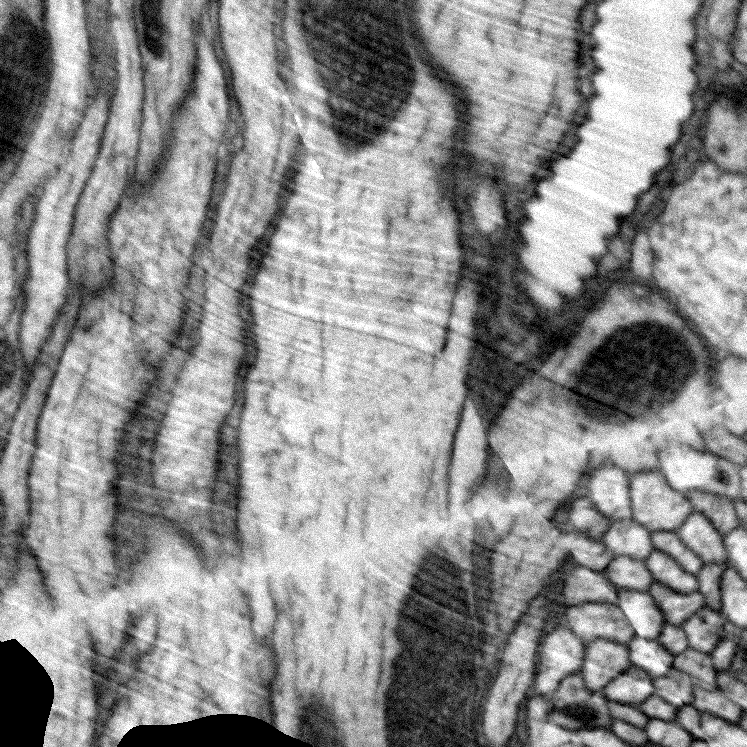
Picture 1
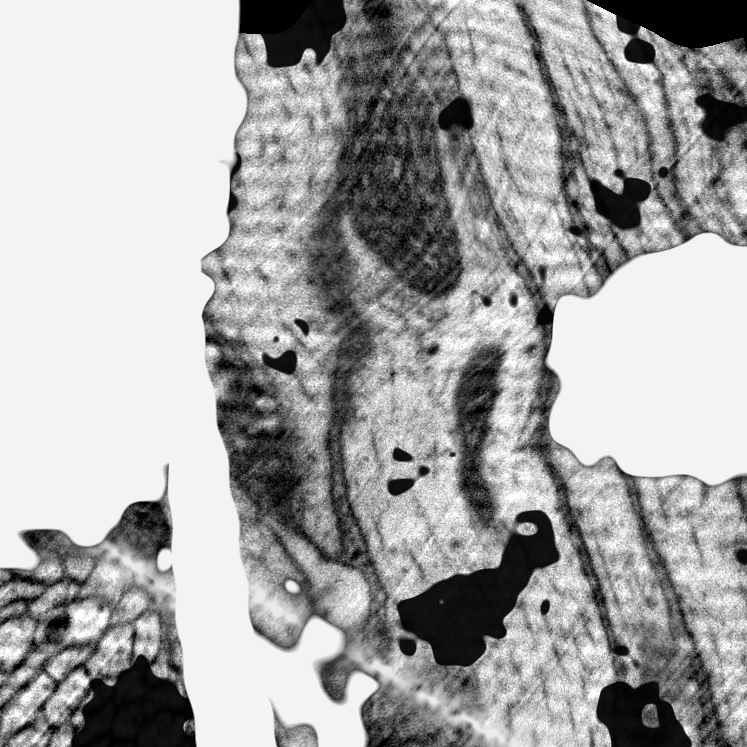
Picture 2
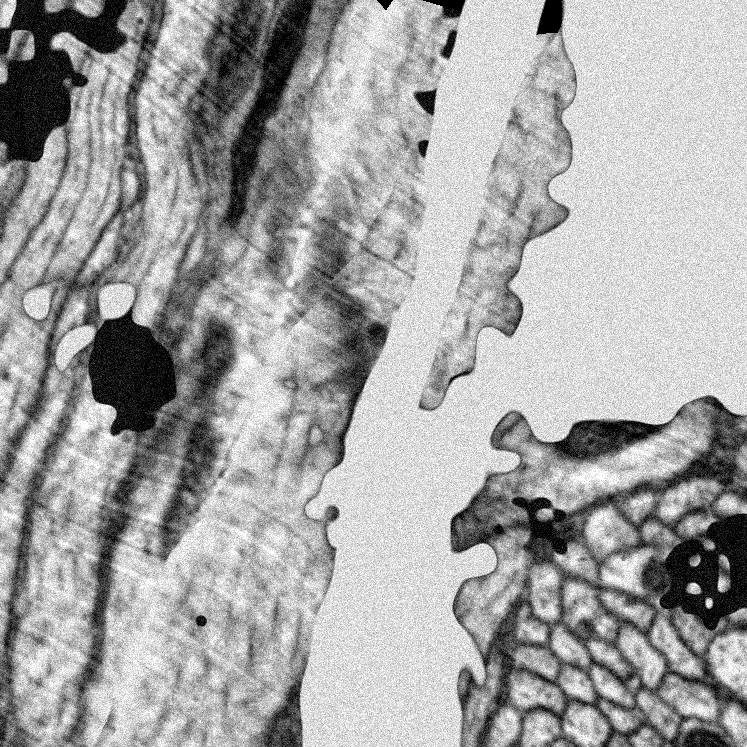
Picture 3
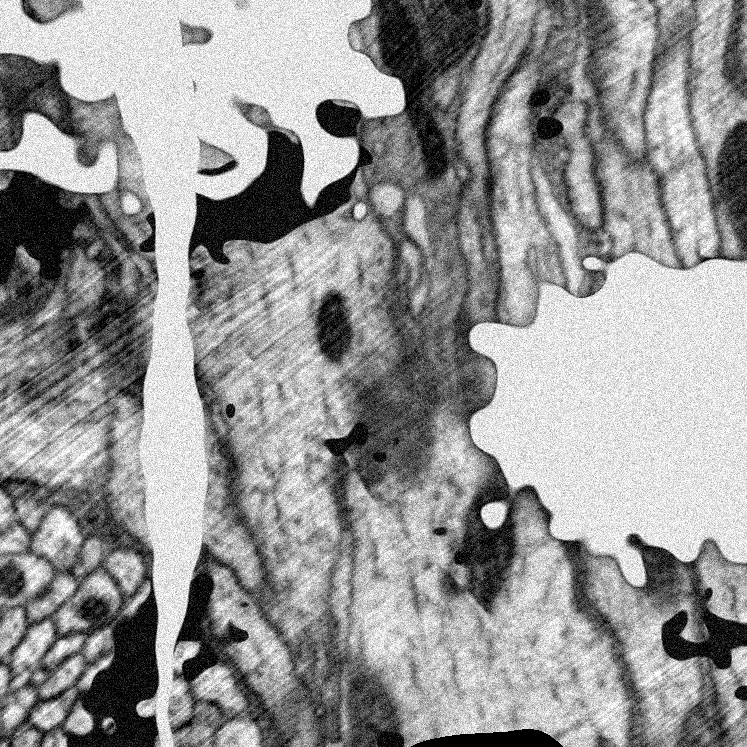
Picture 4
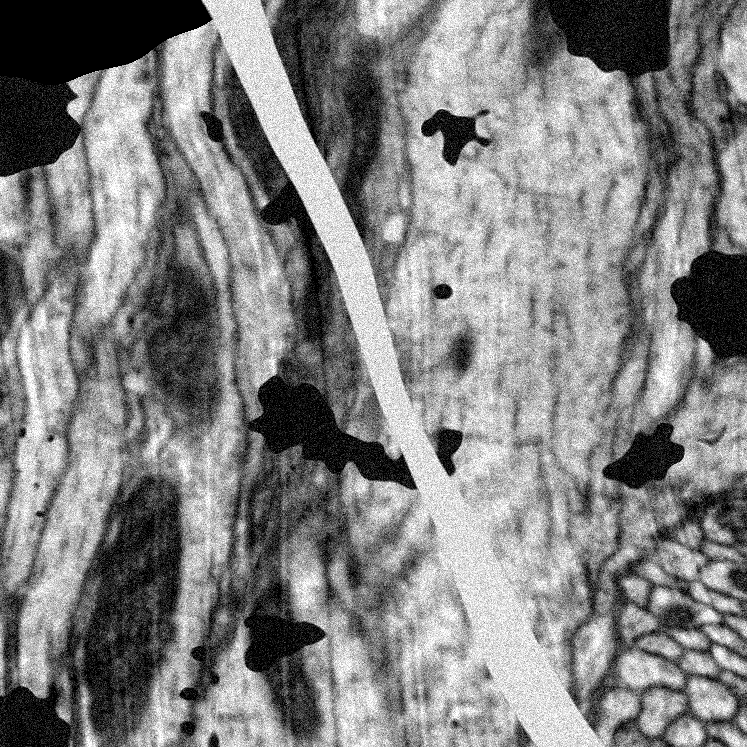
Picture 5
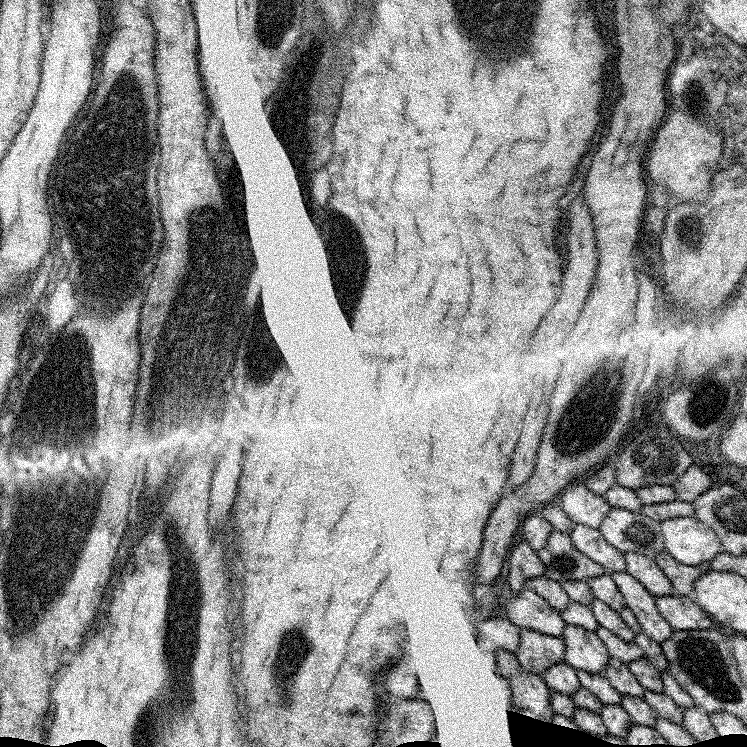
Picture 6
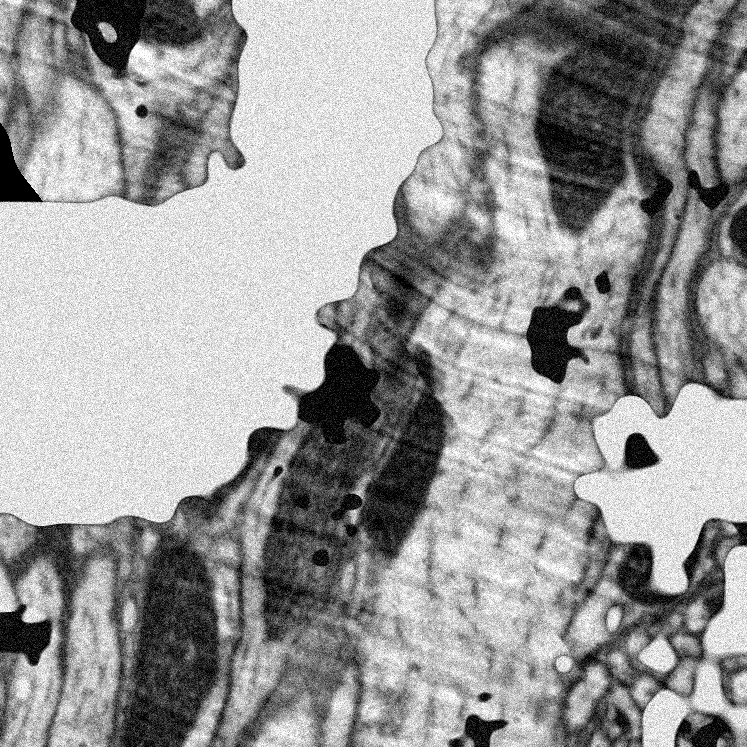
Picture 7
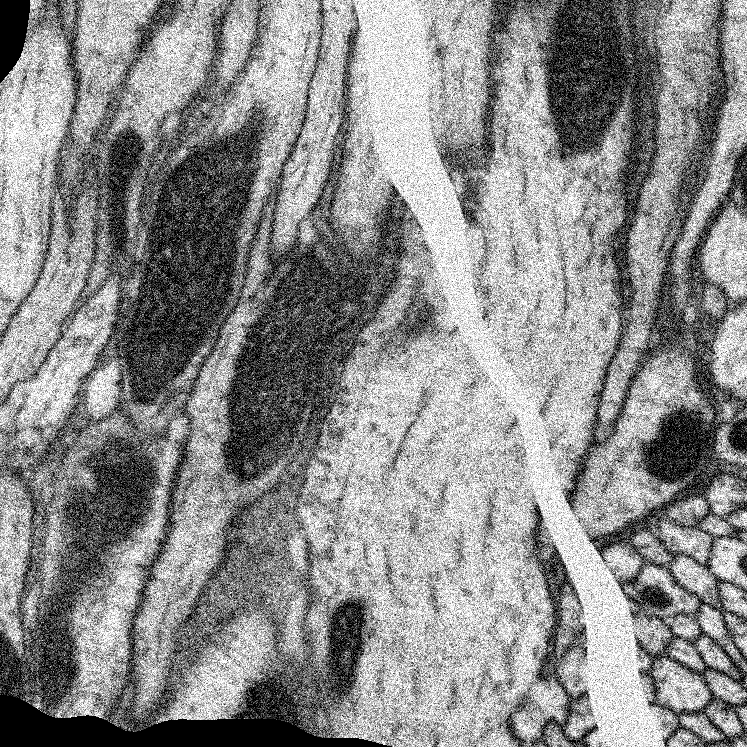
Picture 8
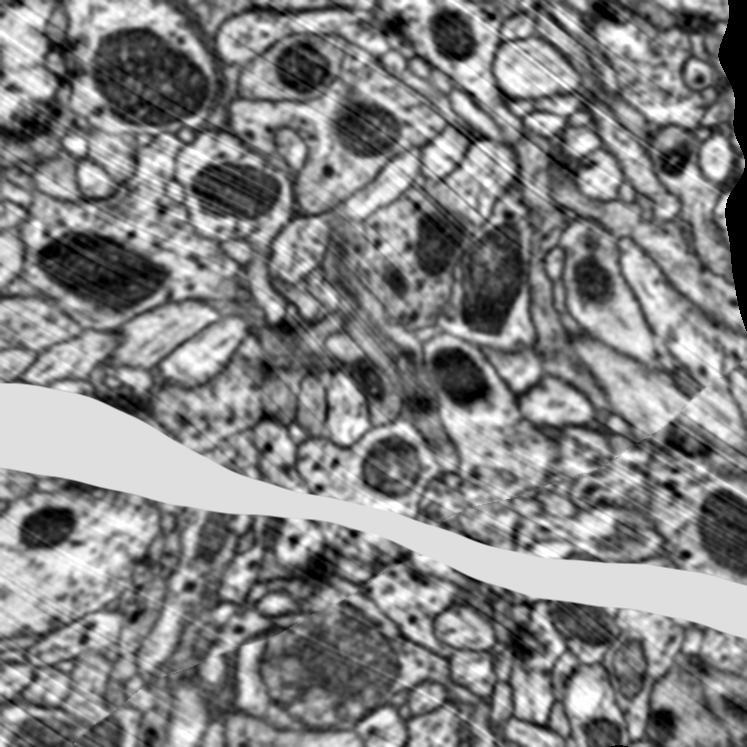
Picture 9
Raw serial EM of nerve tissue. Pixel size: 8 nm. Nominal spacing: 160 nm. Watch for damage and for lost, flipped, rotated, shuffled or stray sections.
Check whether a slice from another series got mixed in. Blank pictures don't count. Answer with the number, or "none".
9

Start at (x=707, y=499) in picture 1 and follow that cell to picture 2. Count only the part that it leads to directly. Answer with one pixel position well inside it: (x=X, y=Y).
(x=61, y=664)

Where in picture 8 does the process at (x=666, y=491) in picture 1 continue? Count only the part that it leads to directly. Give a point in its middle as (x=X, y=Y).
(x=661, y=598)

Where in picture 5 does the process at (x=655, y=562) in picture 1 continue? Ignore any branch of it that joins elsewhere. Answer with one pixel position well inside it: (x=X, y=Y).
(x=727, y=660)

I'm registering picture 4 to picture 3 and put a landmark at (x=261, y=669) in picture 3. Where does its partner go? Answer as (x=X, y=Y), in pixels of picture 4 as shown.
(x=414, y=642)

